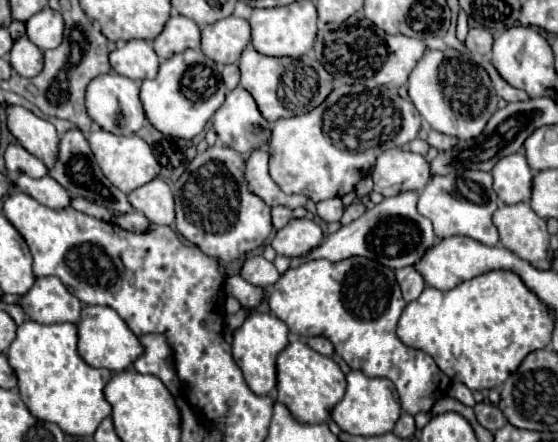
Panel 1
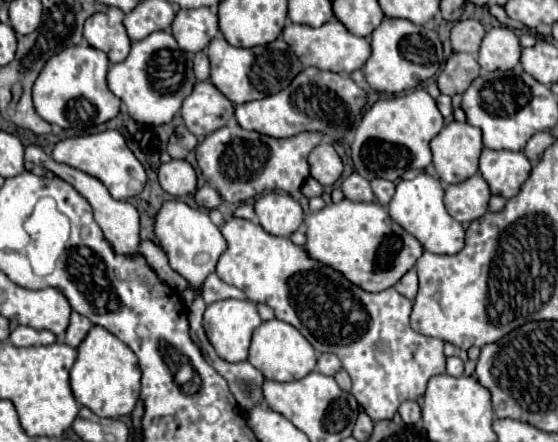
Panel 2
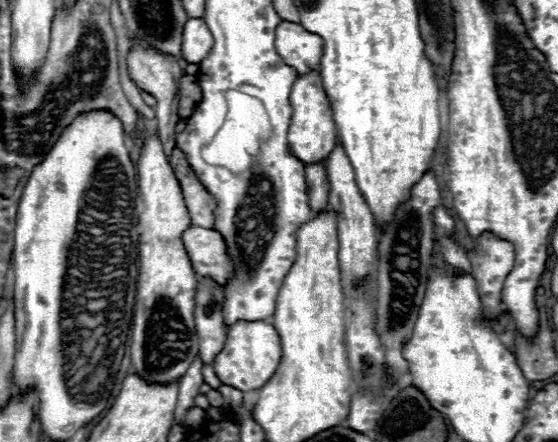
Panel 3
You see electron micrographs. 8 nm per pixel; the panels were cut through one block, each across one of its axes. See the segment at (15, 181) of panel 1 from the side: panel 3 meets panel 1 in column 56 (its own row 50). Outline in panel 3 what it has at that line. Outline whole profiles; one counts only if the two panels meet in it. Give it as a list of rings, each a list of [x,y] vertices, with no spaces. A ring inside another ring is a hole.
[[[190,18],[182,34],[182,58],[190,64],[200,64],[214,44],[212,32],[204,18]]]

